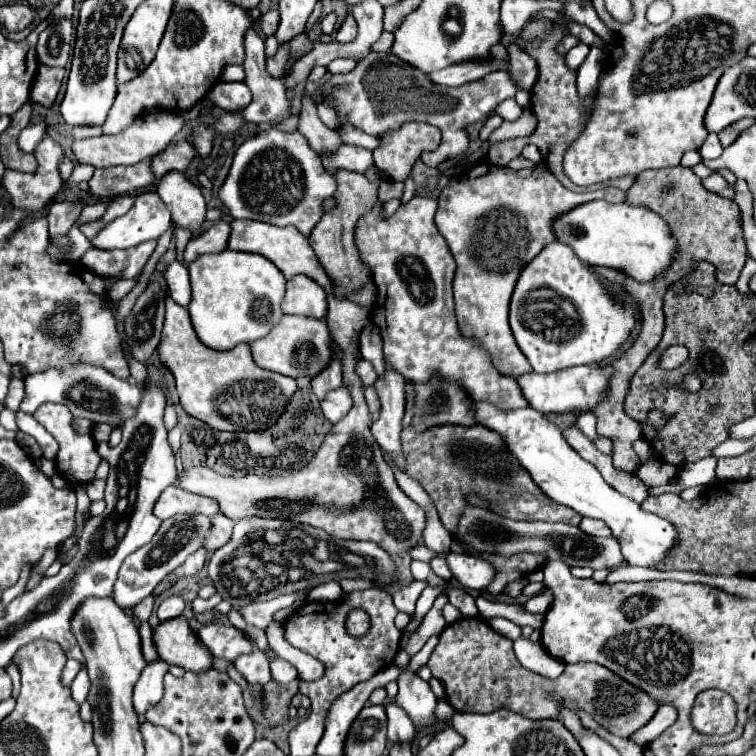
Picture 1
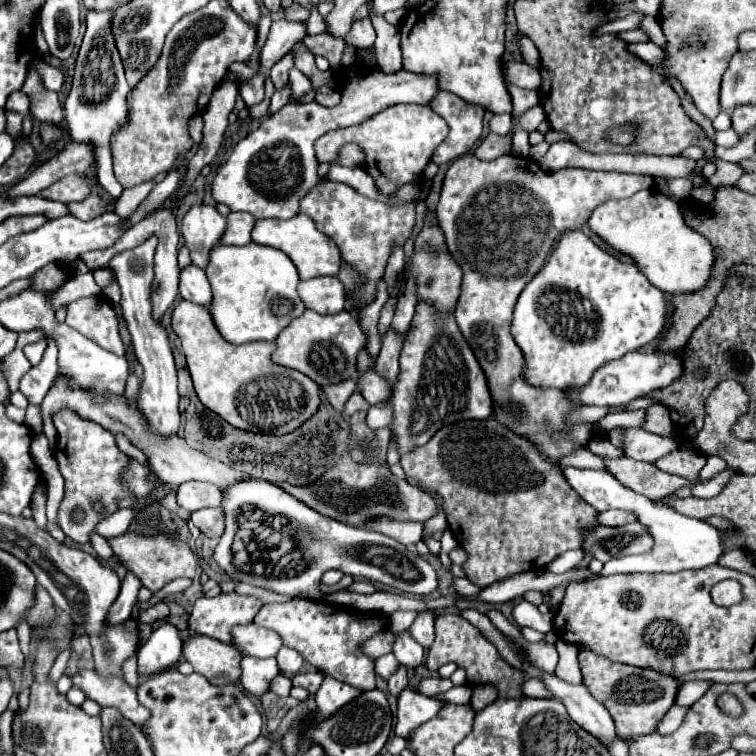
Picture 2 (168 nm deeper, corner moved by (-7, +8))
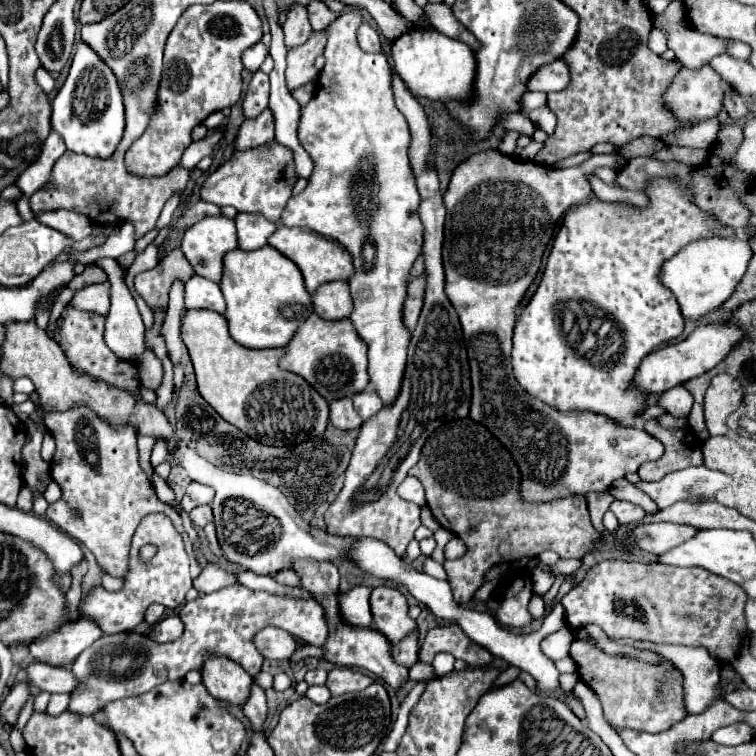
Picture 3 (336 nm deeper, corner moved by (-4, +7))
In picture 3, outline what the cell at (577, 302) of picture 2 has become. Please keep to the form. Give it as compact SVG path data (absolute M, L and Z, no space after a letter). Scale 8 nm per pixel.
M674 176L648 178L642 192L648 196L648 204L642 208L604 202L592 196L586 204L566 212L552 244L542 282L516 322L512 348L514 376L528 394L560 412L594 412L620 426L636 426L646 406L646 394L632 388L642 358L684 330L684 318L678 314L674 294L660 282L662 264L694 240L742 238L738 230L696 206L692 190Z

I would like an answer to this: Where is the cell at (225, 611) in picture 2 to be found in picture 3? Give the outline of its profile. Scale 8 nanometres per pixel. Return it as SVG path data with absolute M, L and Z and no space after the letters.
M232 584L186 602L179 617L184 624L183 634L176 642L168 644L152 642L148 636L138 632L102 634L76 658L70 668L78 680L78 686L70 692L68 712L94 714L100 710L100 706L104 706L104 702L138 696L162 682L180 680L190 670L200 670L208 656L232 658L248 674L256 676L262 668L264 656L256 650L254 636L266 626L284 628L312 646L322 646L324 638L328 636L324 610L314 598L288 598L264 590L250 590L240 584Z

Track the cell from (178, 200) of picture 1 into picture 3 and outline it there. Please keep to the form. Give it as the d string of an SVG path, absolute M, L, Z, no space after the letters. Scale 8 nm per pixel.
M216 216L204 218L186 230L182 250L198 276L212 282L222 280L224 254L238 248L234 220Z

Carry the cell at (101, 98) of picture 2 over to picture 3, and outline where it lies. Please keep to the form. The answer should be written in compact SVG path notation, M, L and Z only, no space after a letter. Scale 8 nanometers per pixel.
M84 42L78 44L66 82L52 100L50 124L52 130L64 140L66 150L102 160L114 154L122 138L124 104L122 104L120 86L116 82L116 76L108 72L108 66L104 66L104 62L96 58L96 52L88 50Z

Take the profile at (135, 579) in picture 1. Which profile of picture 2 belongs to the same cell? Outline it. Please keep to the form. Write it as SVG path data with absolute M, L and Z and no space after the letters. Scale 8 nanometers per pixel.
M127 571L125 579L121 583L121 593L119 593L119 597L115 601L115 607L109 609L107 623L117 625L119 621L125 621L127 617L131 617L131 611L133 611L133 607L137 603L137 595L139 595L139 589L141 587L143 587L141 579L135 573Z

